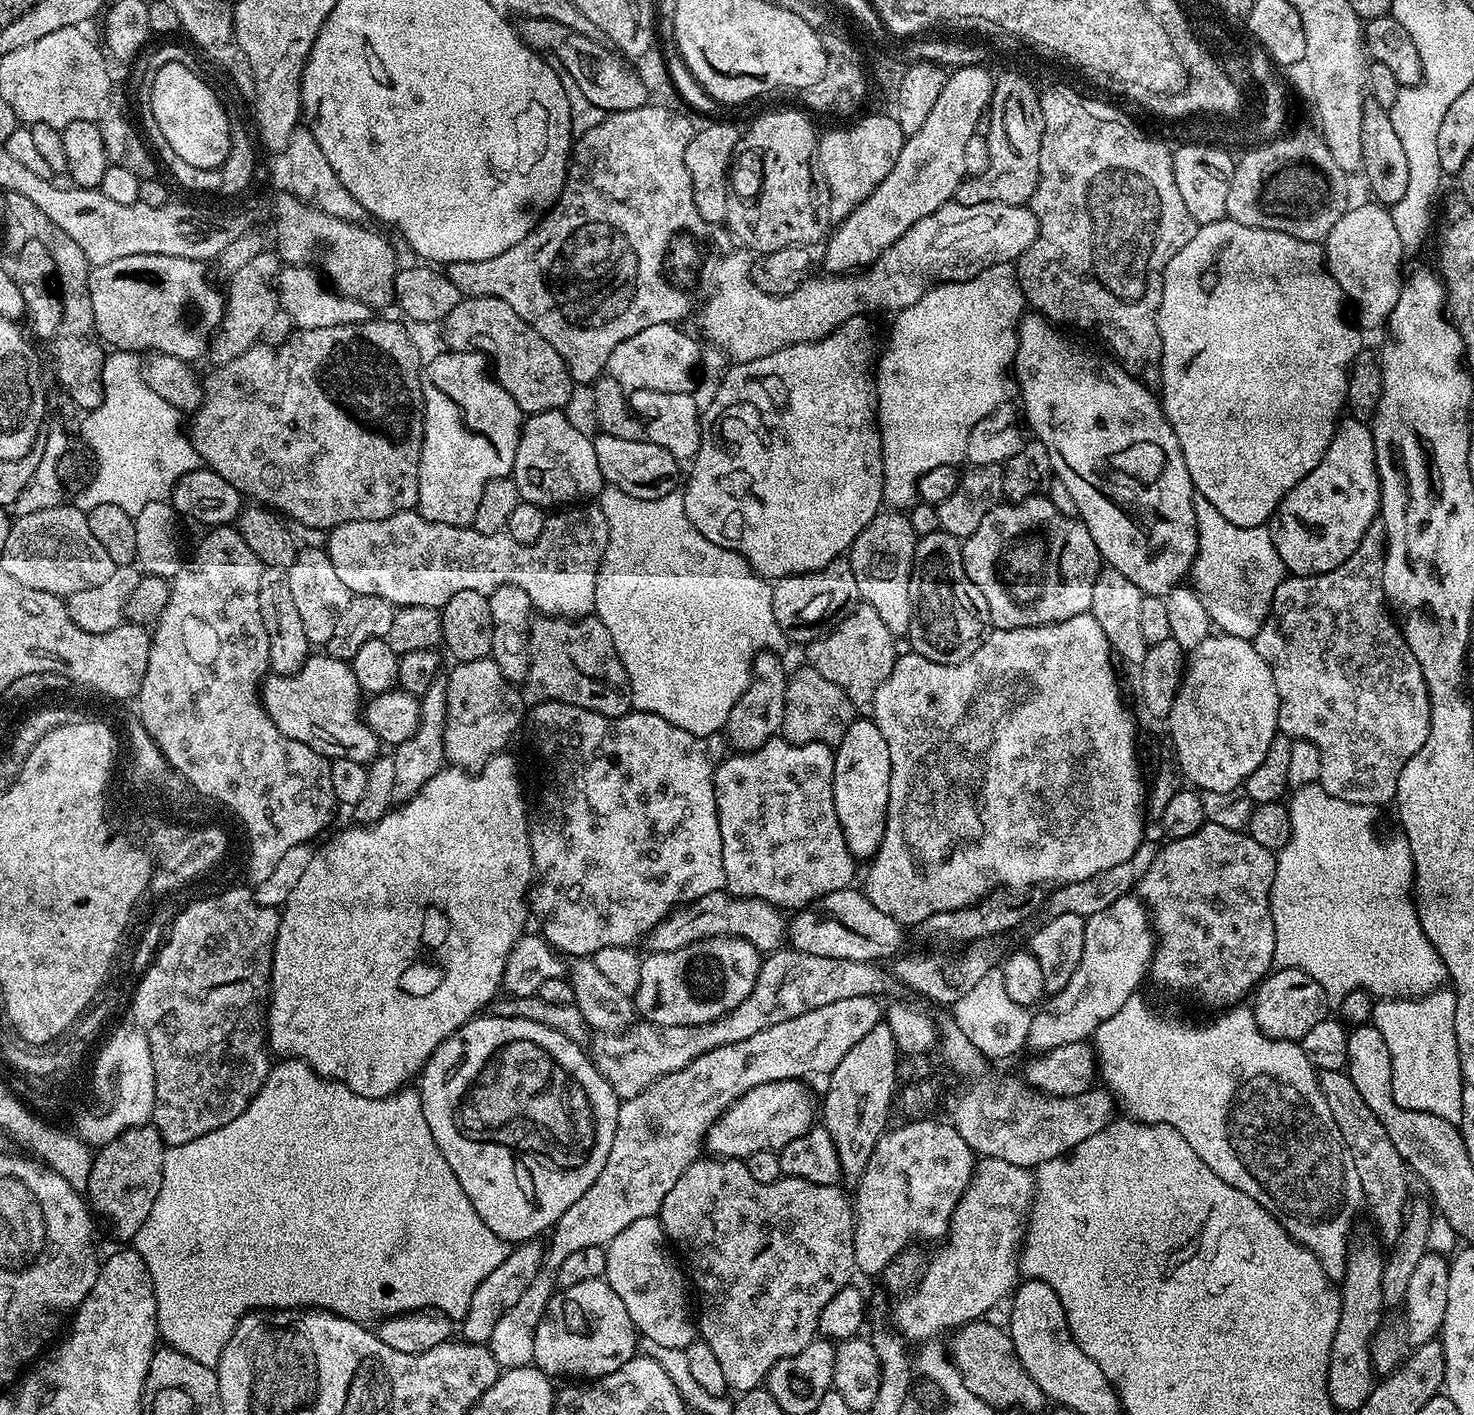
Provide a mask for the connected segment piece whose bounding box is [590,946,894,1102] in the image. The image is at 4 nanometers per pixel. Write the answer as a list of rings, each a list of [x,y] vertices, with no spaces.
[[[784,946],[763,957],[754,990],[750,990],[746,1002],[734,1006],[732,1012],[709,1024],[657,1027],[647,1022],[636,1022],[619,1034],[605,1032],[591,1041],[592,1063],[623,1102],[634,1098],[634,1094],[642,1094],[642,1090],[658,1078],[682,1070],[694,1062],[694,1058],[710,1050],[718,1050],[718,1046],[746,1042],[746,1038],[762,1030],[770,1030],[770,1026],[778,1026],[778,1022],[790,1022],[790,1018],[798,1018],[798,1014],[818,1010],[818,1006],[830,1006],[830,1002],[838,1002],[842,998],[881,998],[891,990],[894,980],[880,968],[883,967],[876,962],[822,958]]]

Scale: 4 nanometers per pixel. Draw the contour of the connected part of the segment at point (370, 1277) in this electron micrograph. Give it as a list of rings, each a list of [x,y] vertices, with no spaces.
[[[284,1058],[276,1063],[269,1067],[268,1077],[264,1079],[258,1094],[246,1106],[246,1110],[234,1118],[234,1122],[226,1122],[226,1126],[218,1126],[218,1130],[210,1130],[210,1134],[202,1134],[202,1138],[194,1138],[194,1142],[164,1149],[162,1188],[158,1190],[158,1198],[147,1205],[148,1212],[146,1208],[138,1230],[130,1241],[142,1262],[146,1262],[146,1270],[152,1279],[159,1339],[175,1352],[186,1354],[186,1358],[194,1358],[194,1362],[202,1362],[202,1366],[215,1369],[226,1342],[236,1329],[236,1323],[257,1310],[320,1308],[356,1324],[372,1326],[390,1316],[420,1311],[414,1302],[420,1298],[420,1294],[424,1296],[430,1292],[428,1298],[422,1298],[424,1308],[444,1312],[453,1321],[463,1321],[470,1310],[474,1290],[506,1260],[510,1248],[502,1238],[498,1238],[498,1234],[494,1234],[494,1230],[490,1230],[490,1226],[486,1226],[486,1222],[482,1222],[482,1218],[478,1218],[478,1210],[474,1210],[470,1198],[466,1198],[466,1190],[462,1190],[458,1178],[454,1178],[450,1162],[442,1158],[442,1150],[438,1150],[434,1134],[430,1134],[430,1126],[426,1126],[419,1091],[415,1087],[405,1086],[386,1098],[362,1098],[362,1094],[354,1094],[354,1090],[340,1081],[327,1080],[318,1075],[303,1059]]]

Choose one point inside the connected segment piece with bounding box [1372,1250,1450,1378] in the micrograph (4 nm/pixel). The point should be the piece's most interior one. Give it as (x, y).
(1424, 1307)

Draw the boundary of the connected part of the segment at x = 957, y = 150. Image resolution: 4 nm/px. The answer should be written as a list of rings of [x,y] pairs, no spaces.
[[[966,65],[953,67],[948,72],[948,81],[942,86],[942,94],[938,94],[938,102],[934,102],[934,110],[930,110],[922,130],[905,139],[894,170],[878,182],[874,194],[870,194],[866,202],[835,225],[836,233],[834,228],[827,237],[823,245],[825,273],[852,274],[861,266],[874,263],[906,234],[906,230],[910,230],[910,226],[914,226],[914,222],[922,222],[926,214],[934,214],[934,210],[955,197],[958,186],[966,179],[966,161],[962,155],[966,142],[977,135],[979,128],[976,127],[979,124],[981,127],[982,117],[992,103],[994,76],[987,70],[981,65]]]

